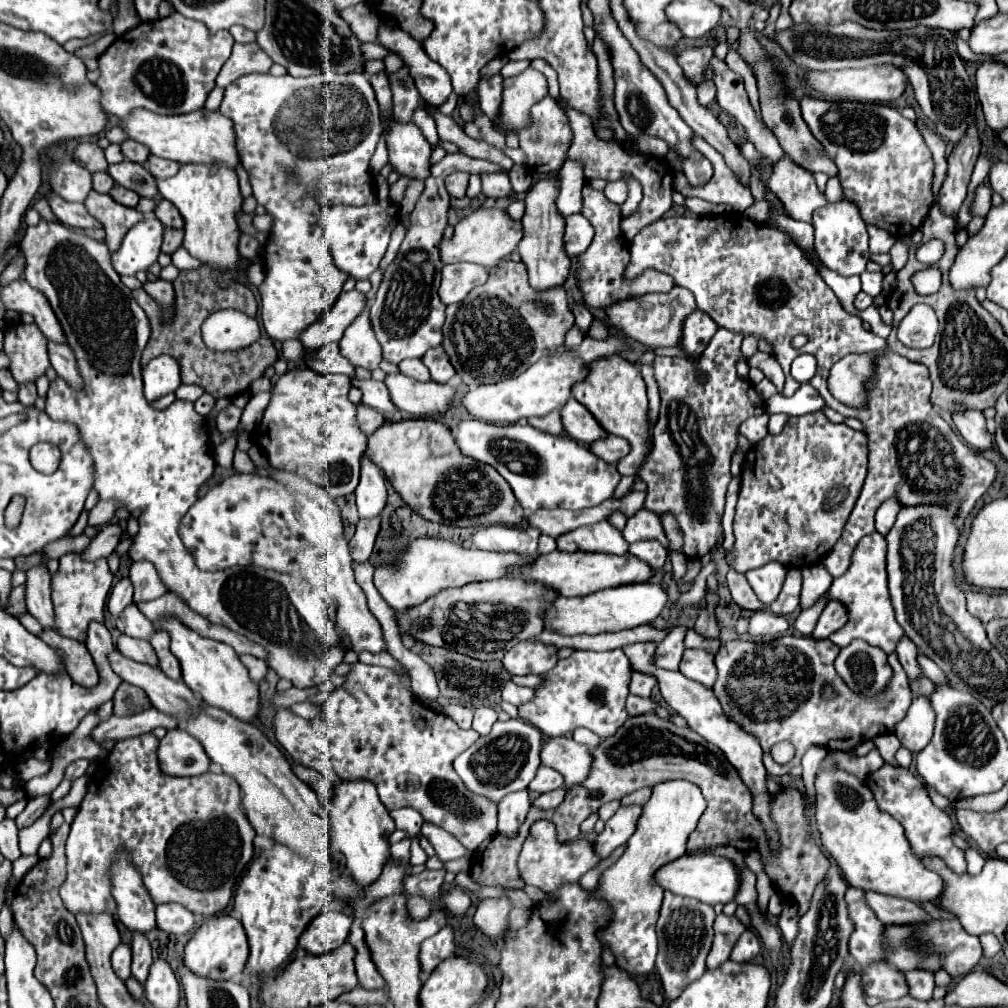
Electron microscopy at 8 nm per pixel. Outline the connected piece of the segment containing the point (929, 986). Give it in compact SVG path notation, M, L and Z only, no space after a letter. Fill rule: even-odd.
M909 970L905 972L907 984L911 988L911 996L917 1000L931 1000L935 982L933 982L933 974L927 970Z

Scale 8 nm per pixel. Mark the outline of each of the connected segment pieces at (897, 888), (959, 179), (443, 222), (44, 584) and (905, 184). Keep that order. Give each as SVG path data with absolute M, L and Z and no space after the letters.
M823 760L821 768L817 772L815 788L817 788L817 828L821 834L821 842L823 842L825 850L835 858L835 862L839 864L843 876L847 878L847 882L851 886L861 888L861 890L879 892L885 896L907 898L911 902L933 902L935 904L935 900L939 900L939 896L943 894L943 888L945 888L941 876L937 872L929 870L921 862L921 858L915 856L915 852L907 844L903 826L899 822L895 822L891 816L887 816L885 812L879 812L875 798L871 796L871 790L859 778L833 768L831 760Z
M971 124L971 128L967 130L967 136L963 136L963 142L959 142L953 148L951 156L947 158L947 164L949 164L947 178L937 196L937 206L945 216L957 218L957 212L967 196L967 186L979 156L979 148L981 148L981 142L977 134L977 126Z
M447 154L441 162L433 164L431 168L431 176L425 182L425 190L421 194L421 198L417 200L415 210L409 216L409 228L405 234L405 240L397 252L397 258L387 266L381 286L377 290L375 302L371 304L369 316L371 316L371 326L373 332L383 348L383 356L385 360L389 360L391 364L399 364L407 358L421 358L427 350L437 348L441 344L441 326L443 326L443 312L445 312L445 304L439 300L437 288L439 288L439 272L443 268L443 262L439 258L439 242L443 238L443 230L447 226L447 210L449 210L449 192L445 190L445 178L451 172L467 172L472 174L483 174L483 172L503 172L499 166L487 162L487 160L469 158L465 154Z
M37 564L29 568L25 580L25 602L29 614L33 614L45 628L53 626L53 604L51 604L51 574L47 566Z
M803 98L801 112L811 134L837 164L837 178L841 180L843 194L859 204L863 220L887 230L895 238L919 230L935 202L931 192L935 166L915 122L903 118L895 108L873 102L861 104Z

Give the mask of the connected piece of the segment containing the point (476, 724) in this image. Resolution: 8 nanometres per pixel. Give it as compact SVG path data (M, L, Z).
M481 706L475 708L475 716L473 716L473 730L477 730L481 736L485 736L487 732L491 732L493 722L497 720L497 712L489 706Z

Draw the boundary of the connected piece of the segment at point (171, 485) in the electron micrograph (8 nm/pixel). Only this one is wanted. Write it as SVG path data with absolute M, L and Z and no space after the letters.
M41 220L37 226L33 228L27 228L25 232L25 238L21 242L21 248L23 248L23 254L25 254L25 260L27 260L27 268L25 268L25 280L29 286L37 288L51 304L53 312L57 314L63 330L65 330L65 336L67 336L67 344L73 348L75 356L77 356L77 364L79 364L79 372L85 380L85 390L83 392L75 392L71 388L67 388L67 382L65 380L59 380L51 384L49 388L49 394L47 394L47 416L55 422L69 422L73 426L77 426L79 430L79 436L83 440L83 444L87 444L87 450L93 458L93 466L95 466L95 478L93 478L93 488L99 492L99 496L103 500L107 498L113 498L113 500L119 500L127 510L137 510L141 508L141 516L139 516L139 534L137 538L134 538L133 544L129 549L129 556L131 560L147 560L151 564L155 564L155 568L159 570L159 578L163 580L163 584L167 586L167 590L171 590L173 594L177 594L179 598L183 598L185 604L191 606L193 612L197 612L199 616L211 620L213 624L223 624L227 628L231 628L233 632L237 634L243 634L247 636L251 642L257 642L265 648L267 656L263 658L265 664L277 672L279 678L285 678L289 680L295 688L311 688L311 686L319 686L323 684L325 680L329 680L329 676L335 672L335 668L343 662L343 656L347 654L347 646L343 644L341 640L341 634L337 632L335 624L329 620L325 608L321 606L307 606L305 600L299 596L299 592L295 590L295 582L293 582L293 576L289 574L279 574L279 572L271 572L271 570L263 570L263 568L229 568L229 570L223 570L223 572L203 572L195 566L195 560L193 556L183 548L183 542L179 538L179 532L177 532L177 526L179 526L179 520L185 516L187 508L191 508L191 504L197 500L197 490L201 488L201 484L213 474L213 468L215 468L215 460L209 456L209 426L207 426L207 420L195 412L193 408L193 402L183 402L183 400L175 400L169 408L165 410L155 410L149 406L149 402L145 400L143 396L143 380L141 380L141 366L139 366L139 360L141 360L141 352L149 340L149 324L147 324L147 316L145 312L139 308L139 304L135 304L135 298L131 296L131 290L119 280L119 274L115 272L113 264L111 264L111 254L107 250L107 244L105 242L95 242L83 234L75 234L67 228L63 228L61 224L53 224L53 222L47 222L47 220Z

